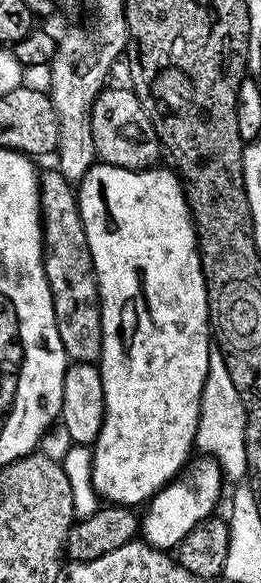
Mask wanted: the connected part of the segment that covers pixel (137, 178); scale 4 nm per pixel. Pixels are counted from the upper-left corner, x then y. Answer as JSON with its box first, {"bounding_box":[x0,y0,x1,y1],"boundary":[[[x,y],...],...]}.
{"bounding_box":[77,163,213,506],"boundary":[[[96,163],[83,175],[77,184],[79,213],[85,226],[85,238],[89,238],[89,254],[93,258],[95,277],[99,283],[99,305],[101,306],[101,354],[97,361],[101,386],[103,387],[103,421],[101,430],[93,441],[93,470],[91,481],[100,501],[108,505],[138,506],[150,501],[152,496],[178,477],[188,463],[187,455],[193,452],[198,416],[201,410],[203,384],[209,370],[209,350],[213,347],[211,315],[207,312],[207,291],[201,270],[199,244],[195,240],[195,223],[191,221],[191,211],[187,205],[187,193],[182,180],[170,167],[118,168],[112,164]]]}

